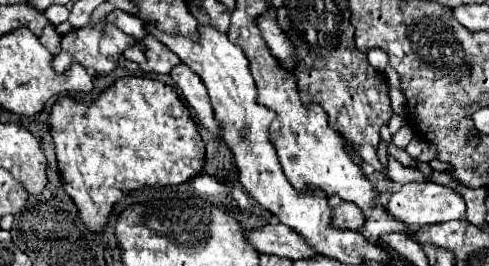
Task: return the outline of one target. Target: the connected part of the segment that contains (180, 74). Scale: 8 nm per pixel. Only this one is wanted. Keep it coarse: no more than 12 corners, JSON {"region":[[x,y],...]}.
{"region":[[184,64],[170,76],[186,102],[196,110],[200,124],[222,140],[222,126],[214,116],[200,76]]}

